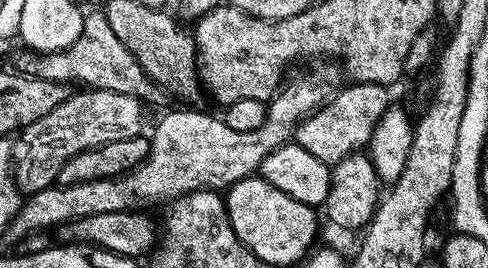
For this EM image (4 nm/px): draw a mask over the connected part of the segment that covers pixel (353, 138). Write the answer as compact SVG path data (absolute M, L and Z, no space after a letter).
M352 82L347 86L349 88L342 89L340 93L337 91L325 100L322 107L301 120L294 133L295 144L302 146L302 150L307 150L309 154L314 154L318 162L329 166L337 164L350 154L367 149L382 114L390 106L389 89L385 85Z

